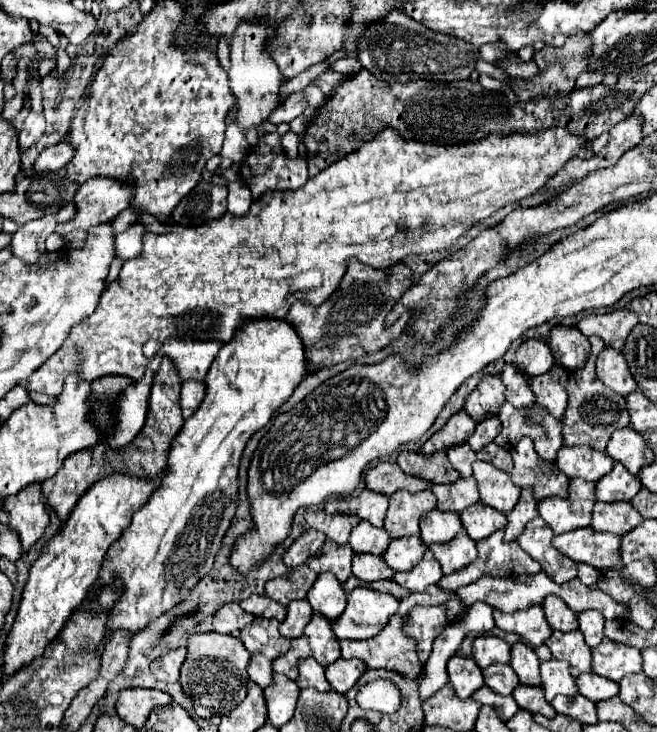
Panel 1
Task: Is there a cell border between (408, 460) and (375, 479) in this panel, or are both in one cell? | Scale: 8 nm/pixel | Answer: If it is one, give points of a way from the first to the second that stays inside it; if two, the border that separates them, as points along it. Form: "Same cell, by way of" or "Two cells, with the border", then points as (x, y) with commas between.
Two cells, with the border (397, 462), (399, 464), (399, 467), (401, 467), (401, 469), (403, 469), (405, 473), (422, 477), (423, 479), (429, 481), (430, 484)

